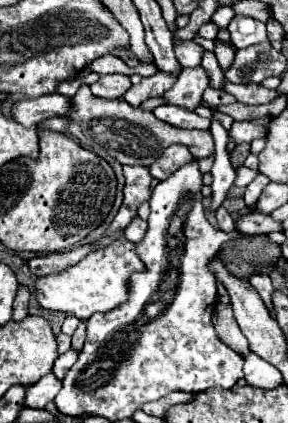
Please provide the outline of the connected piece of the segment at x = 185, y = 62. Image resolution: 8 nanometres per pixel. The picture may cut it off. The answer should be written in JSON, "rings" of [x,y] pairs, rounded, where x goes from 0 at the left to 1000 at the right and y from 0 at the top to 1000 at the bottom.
{"rings":[[[604,97],[604,121],[632,158],[688,158],[708,125],[708,116],[674,97]]]}

